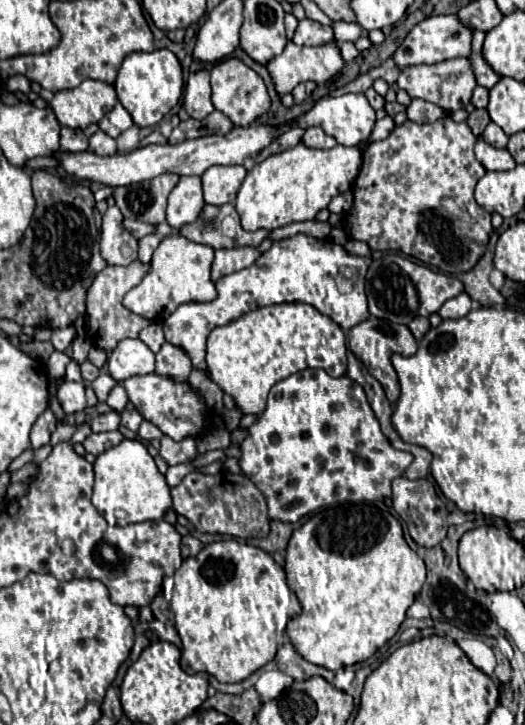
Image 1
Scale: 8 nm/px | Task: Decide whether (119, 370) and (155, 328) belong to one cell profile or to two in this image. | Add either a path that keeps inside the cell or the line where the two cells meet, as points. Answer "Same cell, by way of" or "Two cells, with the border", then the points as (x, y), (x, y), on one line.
Two cells, with the border (138, 338), (156, 354)

